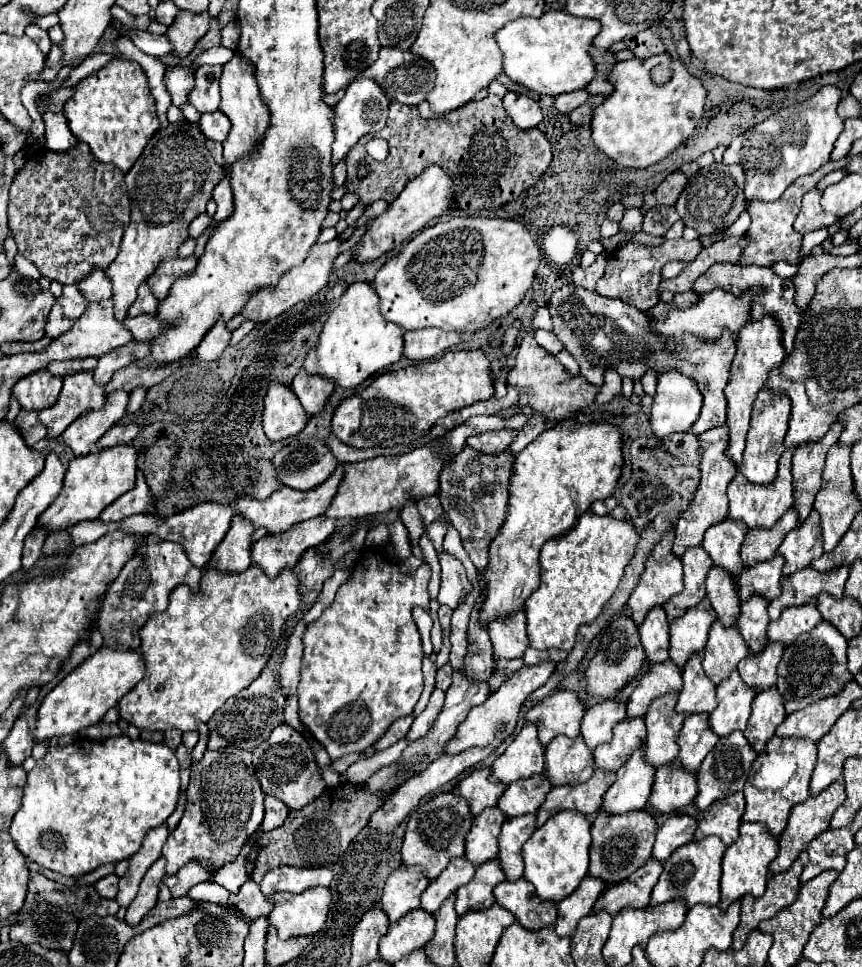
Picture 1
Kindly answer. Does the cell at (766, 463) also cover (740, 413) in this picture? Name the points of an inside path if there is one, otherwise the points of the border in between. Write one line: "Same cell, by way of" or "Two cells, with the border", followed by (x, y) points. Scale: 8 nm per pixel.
Two cells, with the border (738, 468), (743, 465), (743, 453), (746, 438), (750, 431), (754, 402), (759, 391), (766, 386)

